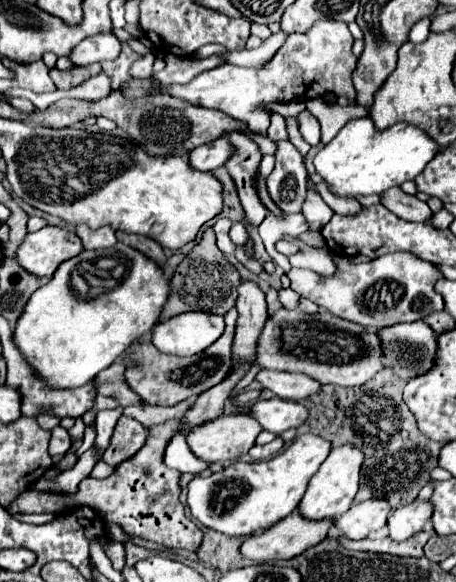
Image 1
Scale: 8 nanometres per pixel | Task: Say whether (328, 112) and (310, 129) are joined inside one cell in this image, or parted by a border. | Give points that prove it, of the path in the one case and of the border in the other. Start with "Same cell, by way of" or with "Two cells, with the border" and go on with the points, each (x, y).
Two cells, with the border (306, 110), (310, 111), (320, 122), (321, 142)

